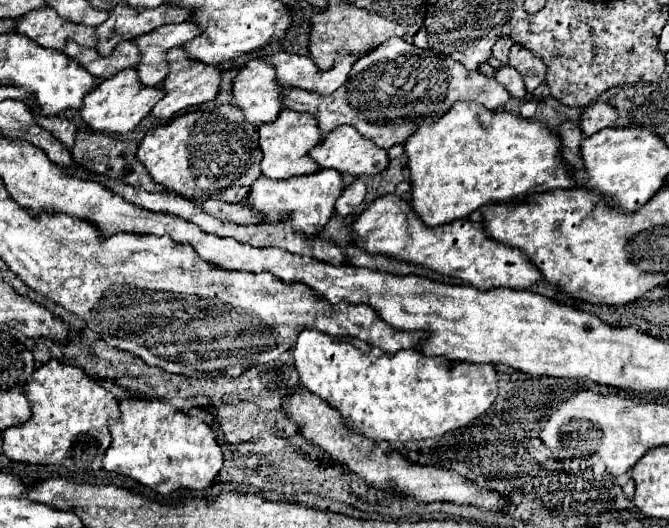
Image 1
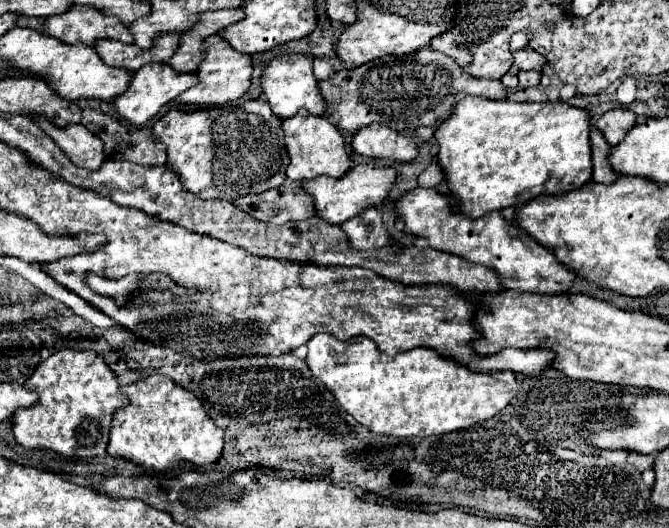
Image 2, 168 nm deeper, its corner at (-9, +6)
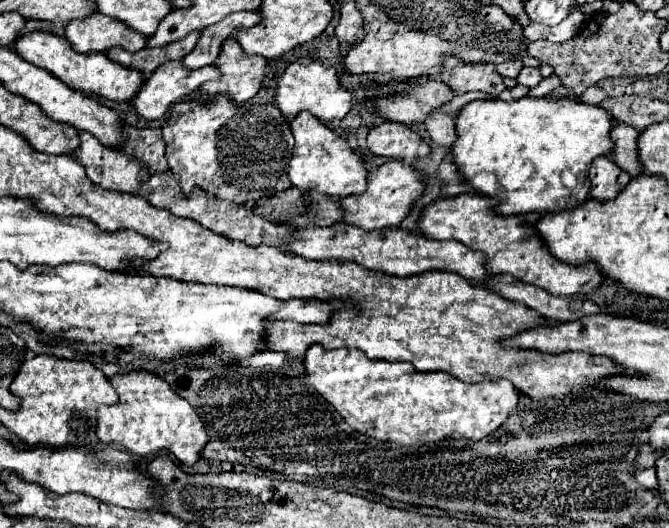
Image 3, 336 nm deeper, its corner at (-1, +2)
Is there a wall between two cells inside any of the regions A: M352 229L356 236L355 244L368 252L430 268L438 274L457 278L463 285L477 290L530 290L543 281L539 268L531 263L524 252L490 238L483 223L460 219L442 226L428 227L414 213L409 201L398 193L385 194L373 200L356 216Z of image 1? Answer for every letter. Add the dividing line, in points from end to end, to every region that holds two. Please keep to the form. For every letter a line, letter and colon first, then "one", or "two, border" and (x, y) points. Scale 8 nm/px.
A: one

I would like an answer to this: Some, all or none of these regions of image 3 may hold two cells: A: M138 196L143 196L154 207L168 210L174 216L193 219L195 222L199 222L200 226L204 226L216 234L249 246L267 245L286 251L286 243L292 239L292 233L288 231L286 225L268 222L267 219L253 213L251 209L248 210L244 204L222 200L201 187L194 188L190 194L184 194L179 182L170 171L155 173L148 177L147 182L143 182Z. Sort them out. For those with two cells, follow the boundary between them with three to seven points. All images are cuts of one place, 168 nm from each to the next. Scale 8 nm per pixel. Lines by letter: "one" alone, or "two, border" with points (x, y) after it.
A: one

